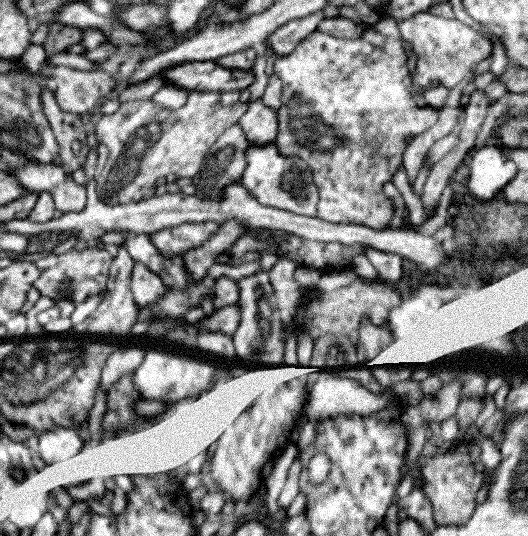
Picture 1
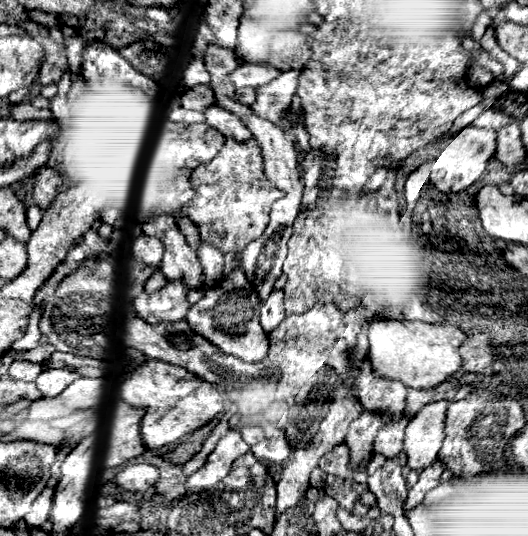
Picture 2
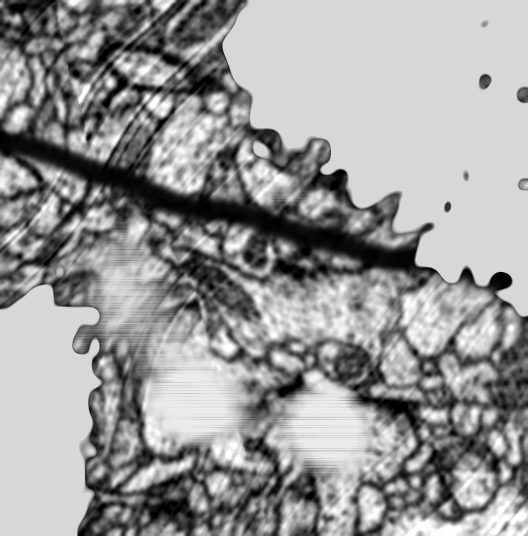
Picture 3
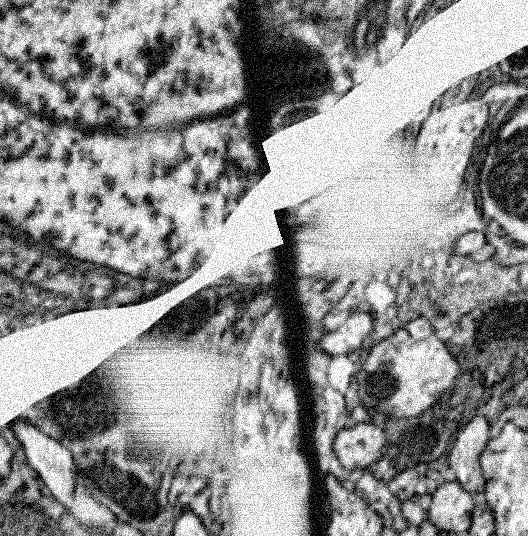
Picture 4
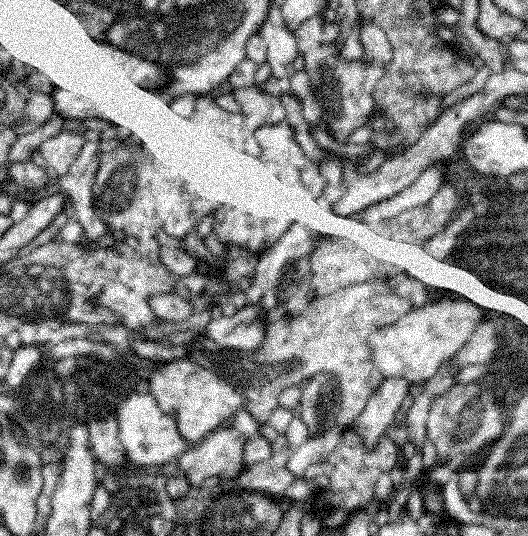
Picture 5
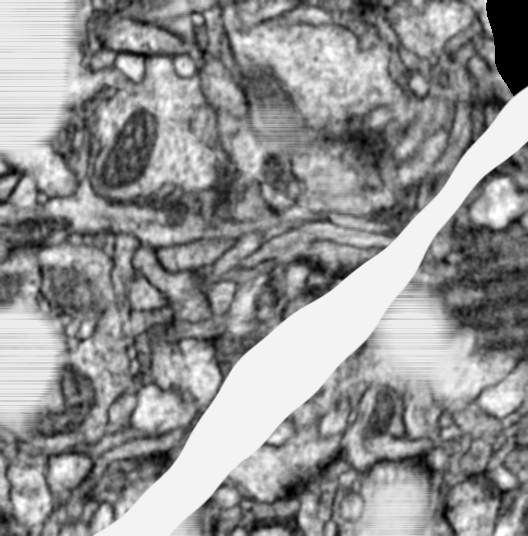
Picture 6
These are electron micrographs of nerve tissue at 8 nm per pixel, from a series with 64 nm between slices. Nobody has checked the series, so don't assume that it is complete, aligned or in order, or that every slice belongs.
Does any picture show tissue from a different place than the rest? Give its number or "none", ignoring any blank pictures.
4

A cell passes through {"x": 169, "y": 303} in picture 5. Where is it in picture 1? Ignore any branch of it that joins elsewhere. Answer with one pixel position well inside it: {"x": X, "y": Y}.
{"x": 146, "y": 284}

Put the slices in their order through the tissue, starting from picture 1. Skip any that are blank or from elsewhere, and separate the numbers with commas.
1, 6, 3, 5, 2

